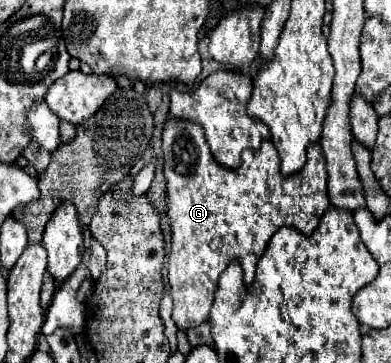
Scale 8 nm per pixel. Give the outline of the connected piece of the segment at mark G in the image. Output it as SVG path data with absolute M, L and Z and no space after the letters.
M188 119L168 121L162 135L164 175L168 181L168 217L172 225L172 253L168 259L168 283L174 299L174 323L178 329L192 329L208 321L220 273L234 261L244 269L244 283L254 281L256 263L262 257L270 237L280 227L292 227L304 235L312 235L322 213L330 207L326 191L326 161L318 143L308 147L308 161L300 173L284 177L278 167L278 153L270 141L262 141L260 149L242 152L242 169L232 171L218 165L210 153L204 131Z

